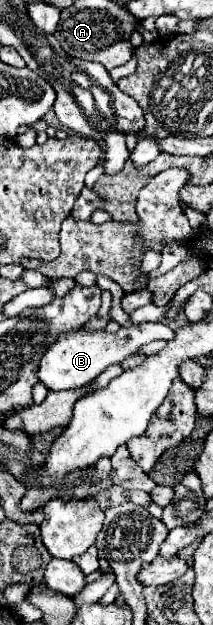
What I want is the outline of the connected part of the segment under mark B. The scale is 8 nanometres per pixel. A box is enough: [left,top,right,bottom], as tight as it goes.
[39,322,175,390]

